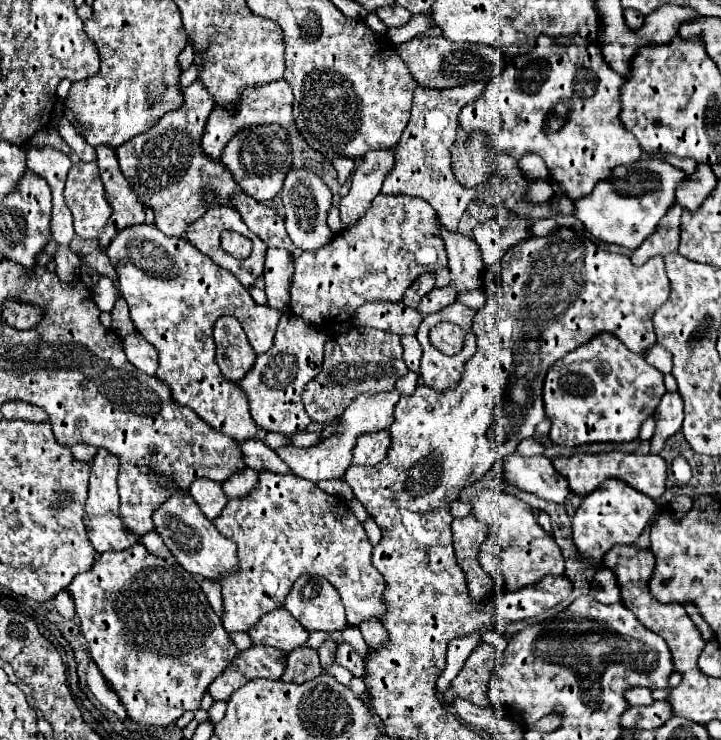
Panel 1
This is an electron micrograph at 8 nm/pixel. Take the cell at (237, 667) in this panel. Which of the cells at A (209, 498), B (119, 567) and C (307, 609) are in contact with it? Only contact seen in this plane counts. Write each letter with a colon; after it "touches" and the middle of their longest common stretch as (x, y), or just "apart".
A: apart
B: touches (221, 672)
C: apart

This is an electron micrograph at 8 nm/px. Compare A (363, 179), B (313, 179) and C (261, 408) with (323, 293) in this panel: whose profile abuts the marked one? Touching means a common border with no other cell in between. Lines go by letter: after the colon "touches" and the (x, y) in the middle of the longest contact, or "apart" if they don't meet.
A: touches (365, 212)
B: touches (295, 244)
C: touches (308, 321)

